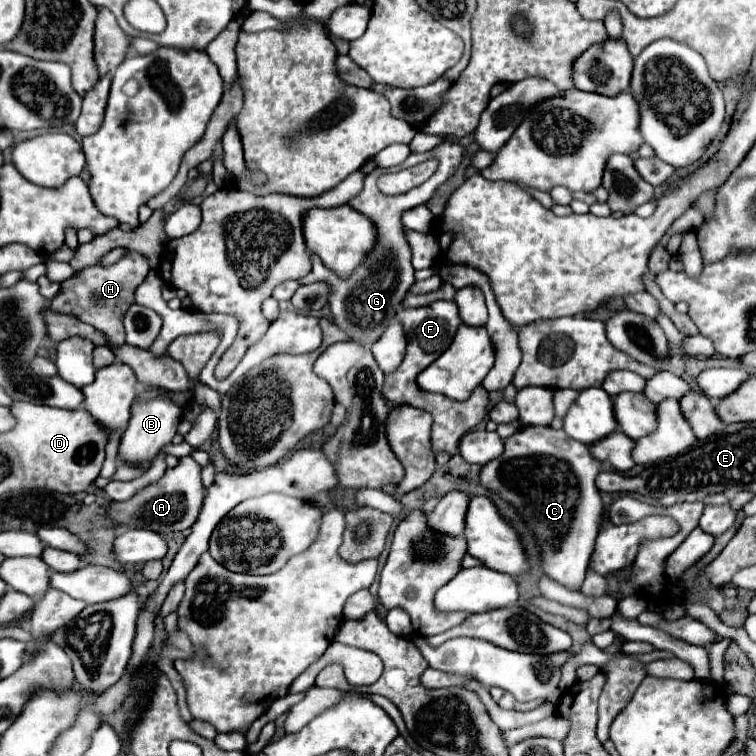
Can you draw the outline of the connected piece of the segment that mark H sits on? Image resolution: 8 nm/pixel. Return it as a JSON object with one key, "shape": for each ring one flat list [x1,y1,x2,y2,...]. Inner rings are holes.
{"shape":[[127,252,117,264,109,268,89,266,81,272,77,272,73,278,65,280,61,284,61,292,51,300,51,306,59,312,73,314,85,324,91,324,99,332,107,336,107,342,113,348,119,348,125,344,125,330,123,330,123,314,127,312,127,306,133,304,133,292,135,288,145,280,149,274,149,262,139,252]]}

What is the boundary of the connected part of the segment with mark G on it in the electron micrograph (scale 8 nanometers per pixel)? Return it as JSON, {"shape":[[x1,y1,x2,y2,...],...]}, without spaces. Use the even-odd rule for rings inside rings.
{"shape":[[445,140,443,144,435,146,433,150,429,152,423,152,423,154,411,154,403,164,399,166,393,166,393,168,375,168,371,174,367,174,365,178,365,188,359,196,355,196,349,204,363,212,365,216,369,216,375,226,379,226,379,246,375,246,375,254,371,254,371,258,367,258,367,262,355,270,355,274,349,278,349,280,341,280,341,278,335,278,335,274,331,274,331,270,327,270,323,266,323,262,313,254,313,270,301,278,299,282,301,284,313,284,313,282,325,282,329,288,331,288,331,298,329,298,329,306,331,306,331,312,333,312,333,320,335,324,341,328,341,330,347,330,347,334,351,334,351,340,355,342,361,342,363,346,371,346,381,334,383,330,395,322,395,314,397,314,397,308,401,306,401,300,403,296,409,292,409,288,415,284,415,270,411,266,411,248,405,240,405,234,403,234,403,224,401,224,401,212,409,210,409,208,415,208,419,204,425,204,433,192,437,190,437,186,441,186,453,172,455,168,459,166,463,158,463,148,455,142,449,142],[433,156,437,156,439,160,439,168,435,170,435,174,423,182,421,186,401,194,401,196,387,196,383,194,379,188,377,188,377,178,385,172,399,172,403,168,409,168,409,166,415,166,423,160,431,160]]}

